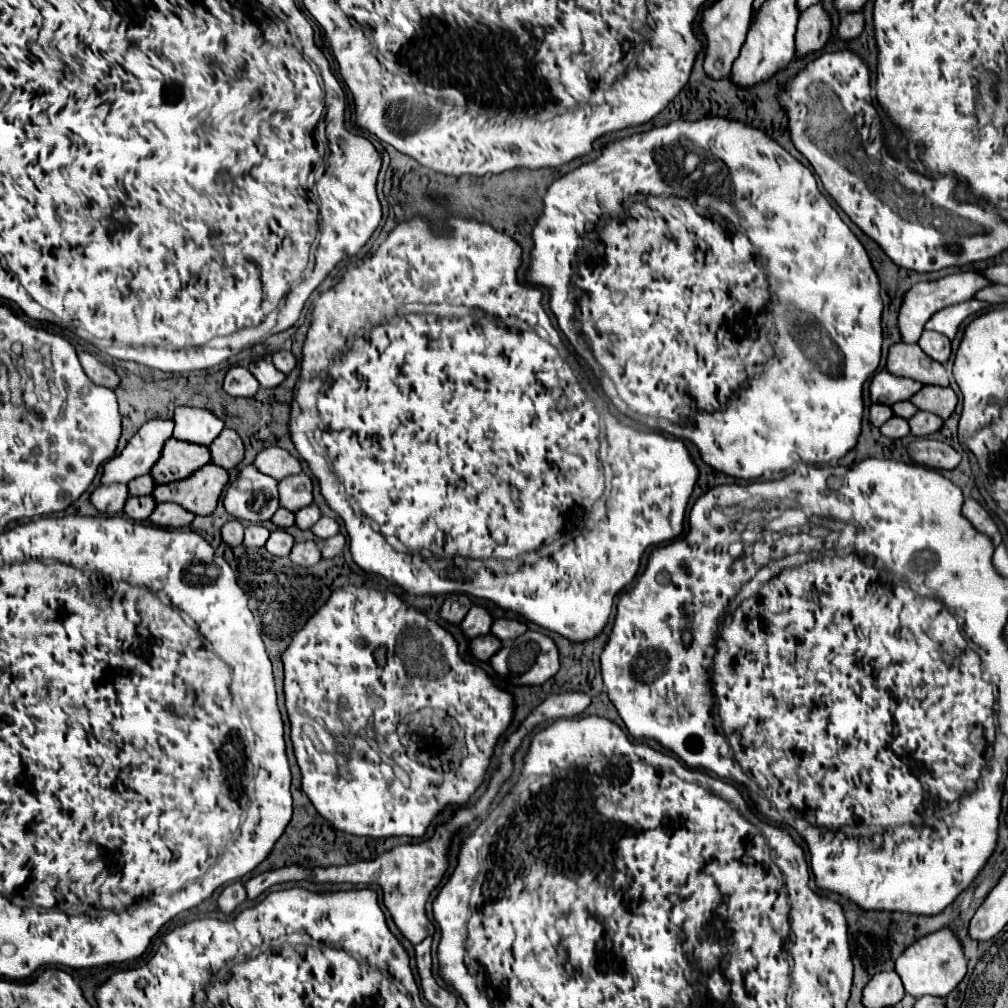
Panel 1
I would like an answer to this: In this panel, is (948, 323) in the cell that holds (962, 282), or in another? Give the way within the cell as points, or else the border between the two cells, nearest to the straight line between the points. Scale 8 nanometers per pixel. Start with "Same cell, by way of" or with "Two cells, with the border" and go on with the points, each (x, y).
Two cells, with the border (925, 330), (924, 325), (928, 322), (928, 319), (934, 313), (940, 311), (940, 309), (974, 298)

